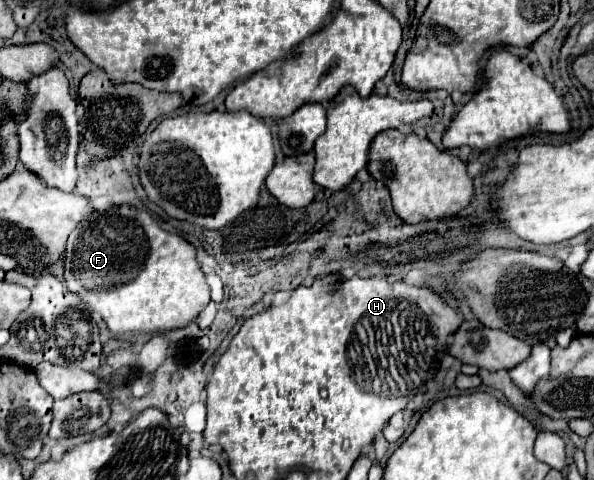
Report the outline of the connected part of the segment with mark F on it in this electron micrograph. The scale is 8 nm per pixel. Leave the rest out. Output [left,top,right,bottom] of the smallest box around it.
[65,206,211,334]

